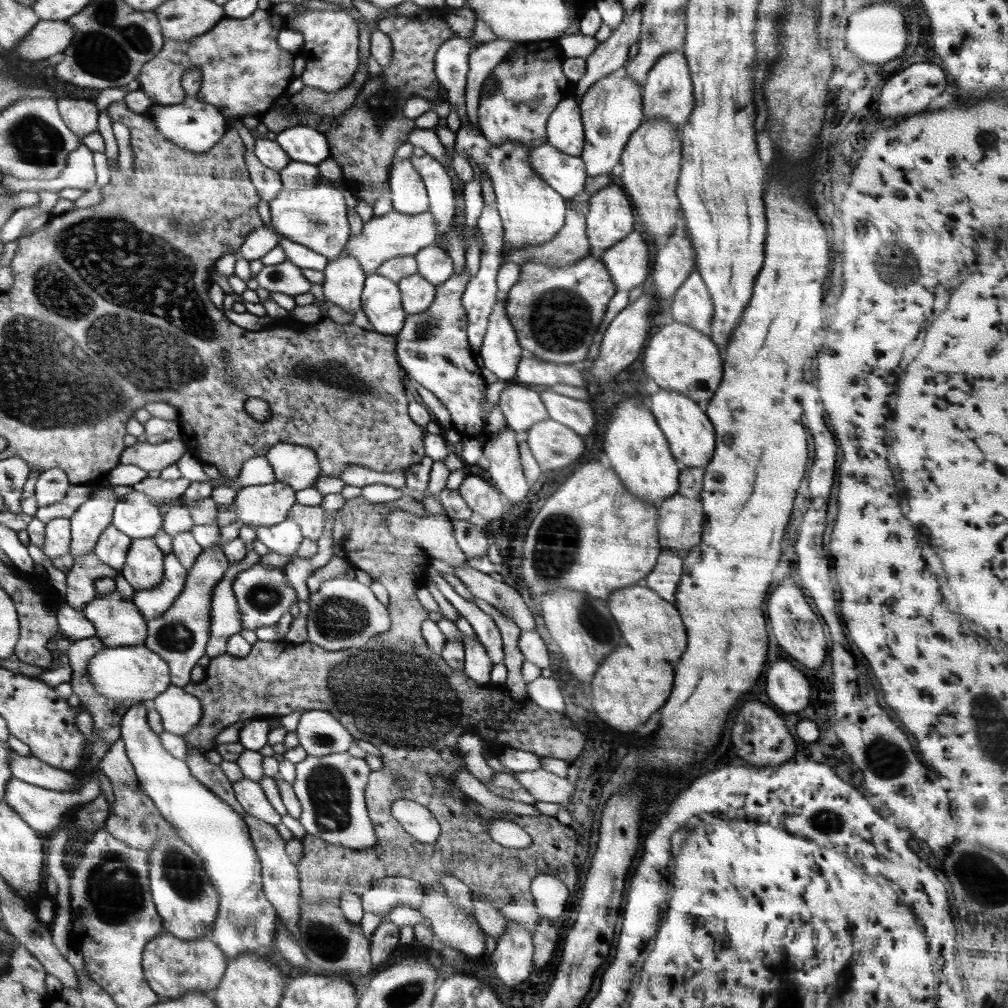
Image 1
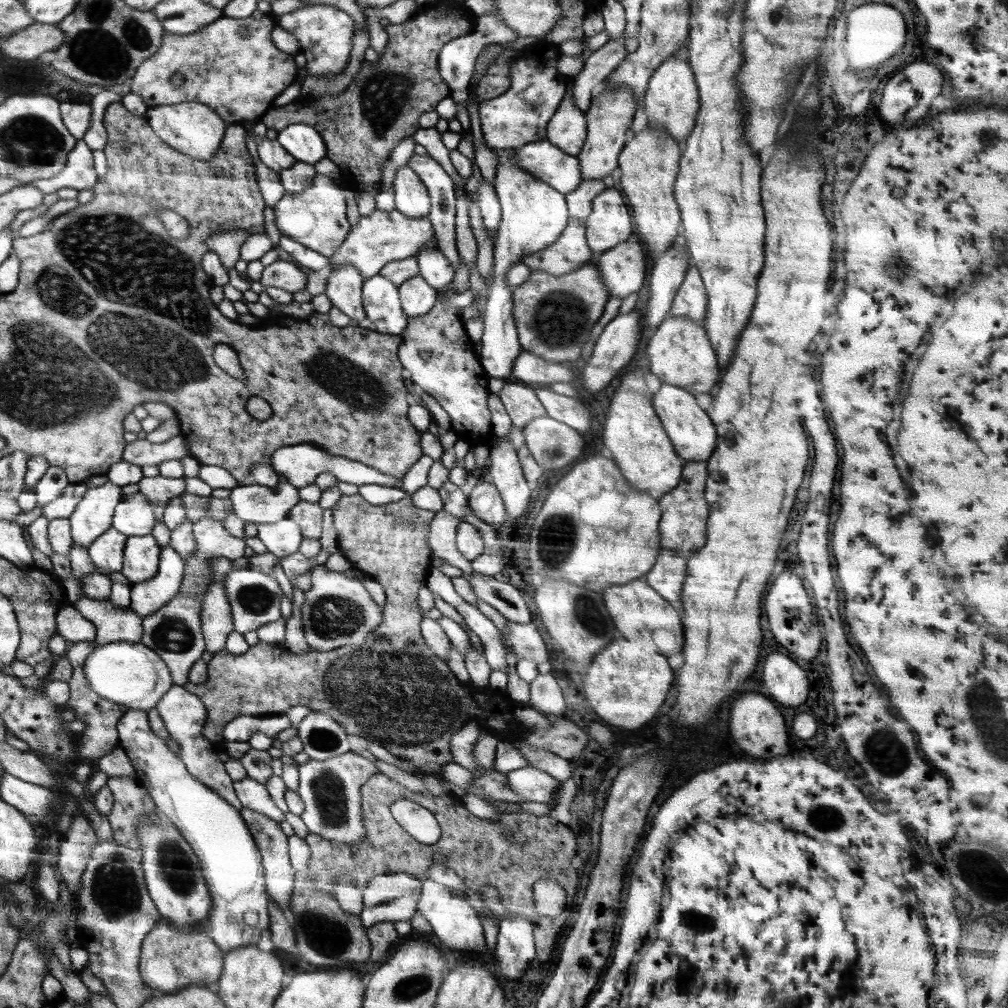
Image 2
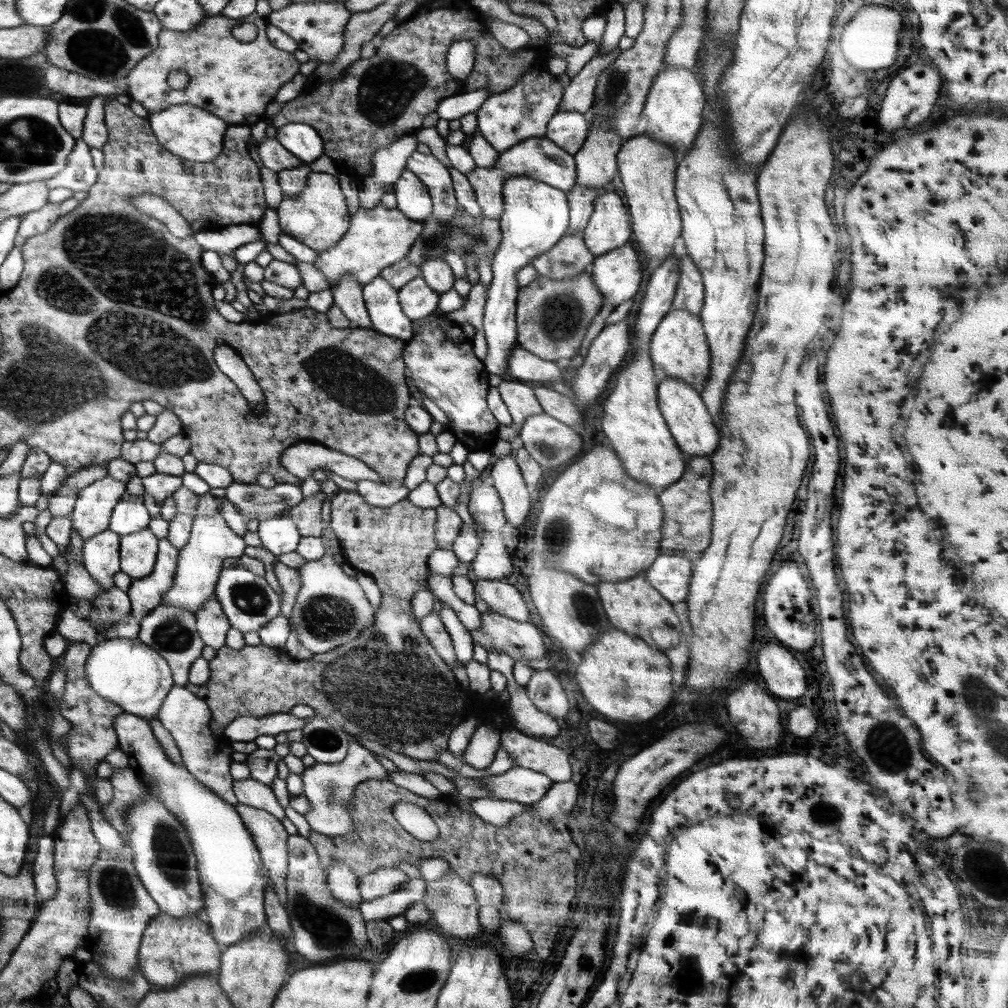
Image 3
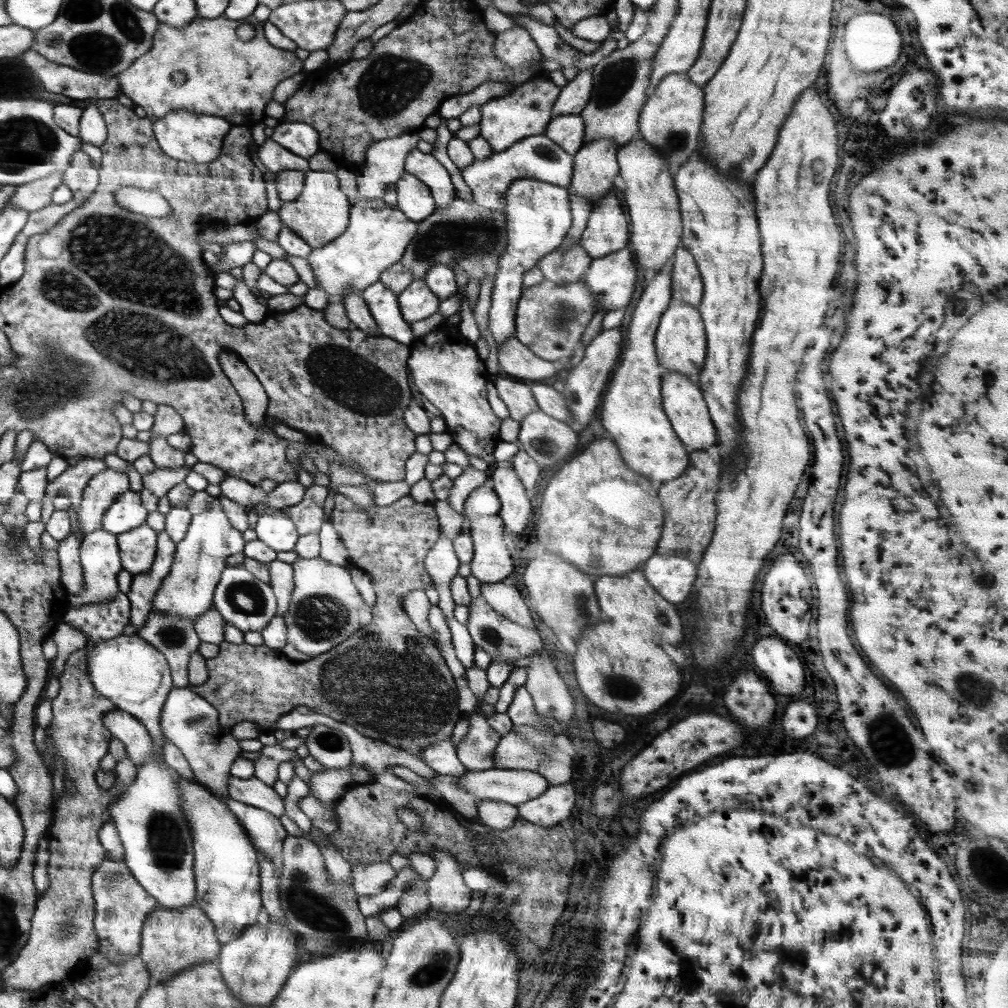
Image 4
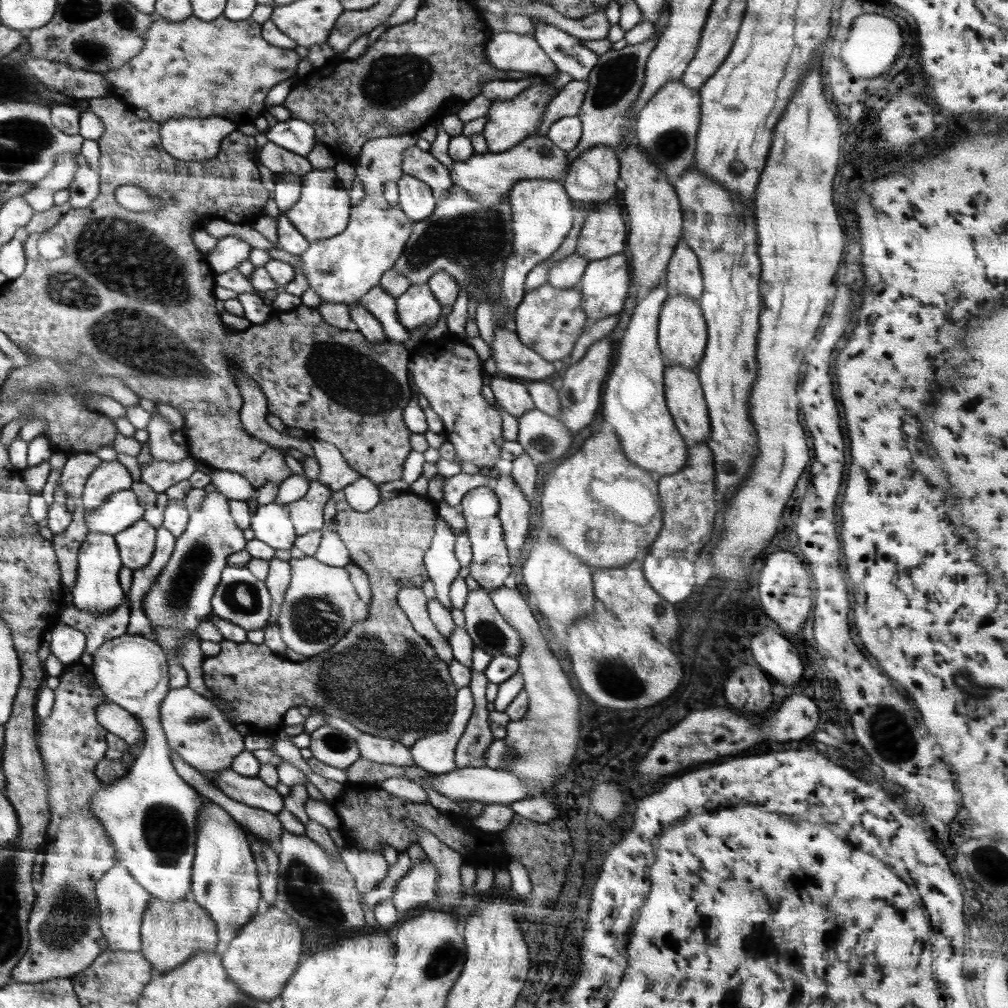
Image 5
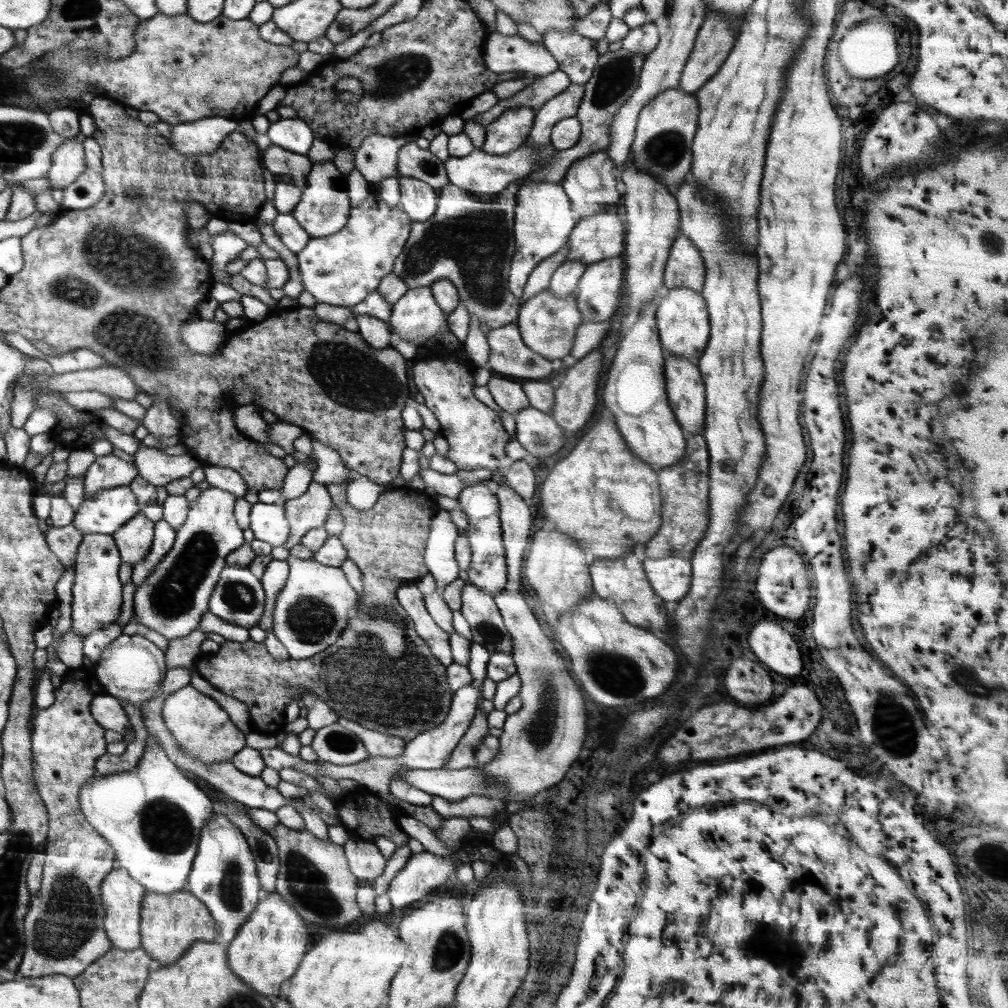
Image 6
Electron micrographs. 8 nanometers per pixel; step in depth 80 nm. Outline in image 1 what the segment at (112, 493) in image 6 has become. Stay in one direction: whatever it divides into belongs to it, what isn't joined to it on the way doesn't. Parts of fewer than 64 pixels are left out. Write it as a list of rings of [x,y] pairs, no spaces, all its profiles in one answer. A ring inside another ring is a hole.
[[[132,491],[118,499],[113,510],[113,525],[133,539],[154,538],[162,529],[159,504],[147,494]]]

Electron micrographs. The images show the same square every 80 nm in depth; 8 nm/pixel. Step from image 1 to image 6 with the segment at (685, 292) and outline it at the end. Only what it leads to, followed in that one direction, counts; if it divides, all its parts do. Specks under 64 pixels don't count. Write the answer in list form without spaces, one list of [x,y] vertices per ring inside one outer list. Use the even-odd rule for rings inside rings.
[[[680,230],[670,249],[663,284],[669,291],[673,288],[691,288],[701,292],[705,274],[706,267],[701,252]]]

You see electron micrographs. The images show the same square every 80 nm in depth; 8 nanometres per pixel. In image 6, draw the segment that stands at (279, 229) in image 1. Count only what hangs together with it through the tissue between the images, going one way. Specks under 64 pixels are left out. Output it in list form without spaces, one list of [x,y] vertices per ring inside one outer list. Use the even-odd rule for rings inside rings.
[[[333,161],[315,162],[306,179],[306,188],[301,192],[301,200],[291,210],[291,215],[310,237],[330,236],[346,226],[351,205],[347,194],[347,175],[335,167]]]

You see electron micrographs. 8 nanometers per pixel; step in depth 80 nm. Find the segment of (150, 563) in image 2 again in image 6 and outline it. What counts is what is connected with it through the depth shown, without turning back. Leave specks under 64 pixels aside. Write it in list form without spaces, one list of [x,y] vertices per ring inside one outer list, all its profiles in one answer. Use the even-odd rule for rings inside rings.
[[[139,509],[139,513],[112,536],[117,548],[121,550],[122,561],[134,566],[138,561],[144,561],[146,553],[152,547],[154,523],[148,520]]]

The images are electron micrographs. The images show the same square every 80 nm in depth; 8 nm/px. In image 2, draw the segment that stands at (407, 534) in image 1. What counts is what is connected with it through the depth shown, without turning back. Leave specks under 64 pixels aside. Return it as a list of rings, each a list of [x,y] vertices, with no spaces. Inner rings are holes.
[[[444,510],[435,512],[434,518],[430,520],[430,534],[428,534],[428,544],[432,548],[432,556],[440,557],[451,564],[463,570],[463,574],[473,573],[471,561],[463,559],[462,554],[458,552],[455,537],[460,520]]]

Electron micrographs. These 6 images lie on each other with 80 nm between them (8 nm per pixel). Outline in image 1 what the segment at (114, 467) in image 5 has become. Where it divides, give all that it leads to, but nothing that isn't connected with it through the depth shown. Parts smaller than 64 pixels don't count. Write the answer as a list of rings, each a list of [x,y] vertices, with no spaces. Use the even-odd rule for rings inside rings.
[[[101,486],[92,491],[86,502],[69,516],[71,525],[69,554],[72,557],[93,554],[98,540],[106,528],[113,524],[113,510],[118,499],[112,491],[112,486]]]

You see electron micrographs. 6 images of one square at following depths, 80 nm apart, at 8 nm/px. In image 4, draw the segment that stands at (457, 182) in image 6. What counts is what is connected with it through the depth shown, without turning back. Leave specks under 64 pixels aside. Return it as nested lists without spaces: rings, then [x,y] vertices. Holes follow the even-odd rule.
[[[545,134],[527,136],[516,144],[499,153],[494,152],[486,160],[475,160],[470,166],[460,168],[464,182],[470,188],[473,202],[487,208],[488,211],[498,211],[505,208],[505,193],[518,179],[536,179],[561,188],[570,187],[573,175],[574,157],[562,150]]]

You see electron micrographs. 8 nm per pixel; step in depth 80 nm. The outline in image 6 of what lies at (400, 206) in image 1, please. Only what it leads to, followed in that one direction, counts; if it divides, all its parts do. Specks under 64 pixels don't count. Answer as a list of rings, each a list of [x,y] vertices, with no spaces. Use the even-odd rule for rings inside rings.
[[[399,177],[399,205],[410,220],[424,222],[432,218],[437,207],[438,190],[414,177]]]

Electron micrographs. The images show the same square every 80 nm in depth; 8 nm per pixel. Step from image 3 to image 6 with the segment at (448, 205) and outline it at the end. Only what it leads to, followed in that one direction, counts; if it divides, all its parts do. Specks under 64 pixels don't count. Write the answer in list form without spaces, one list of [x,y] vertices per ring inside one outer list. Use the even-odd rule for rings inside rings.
[[[416,142],[405,144],[399,152],[397,174],[399,177],[414,177],[440,190],[449,184],[443,161],[428,149],[422,149]]]

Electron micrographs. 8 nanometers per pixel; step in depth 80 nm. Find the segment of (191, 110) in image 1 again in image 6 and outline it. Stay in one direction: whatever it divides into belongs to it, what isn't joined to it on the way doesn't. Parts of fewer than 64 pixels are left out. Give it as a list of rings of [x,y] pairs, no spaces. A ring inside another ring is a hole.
[[[222,116],[207,117],[174,127],[170,138],[177,152],[189,156],[212,154],[222,140],[238,130],[236,122]]]

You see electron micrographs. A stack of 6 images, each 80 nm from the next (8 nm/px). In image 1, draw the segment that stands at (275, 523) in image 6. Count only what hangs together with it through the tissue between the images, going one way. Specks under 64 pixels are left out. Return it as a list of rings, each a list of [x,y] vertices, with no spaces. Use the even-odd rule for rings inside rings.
[[[290,517],[271,526],[260,525],[256,532],[256,539],[262,542],[270,552],[285,556],[296,554],[304,538],[300,527]]]

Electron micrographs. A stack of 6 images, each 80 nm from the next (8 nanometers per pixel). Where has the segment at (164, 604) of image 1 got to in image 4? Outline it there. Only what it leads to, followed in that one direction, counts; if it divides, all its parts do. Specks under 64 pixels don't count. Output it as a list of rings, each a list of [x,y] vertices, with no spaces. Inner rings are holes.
[[[162,530],[158,533],[157,550],[152,567],[146,573],[133,576],[132,586],[126,596],[131,604],[130,623],[133,624],[135,632],[147,623],[146,619],[152,613],[152,599],[156,597],[164,579],[168,577],[175,553],[176,545],[165,530]]]

